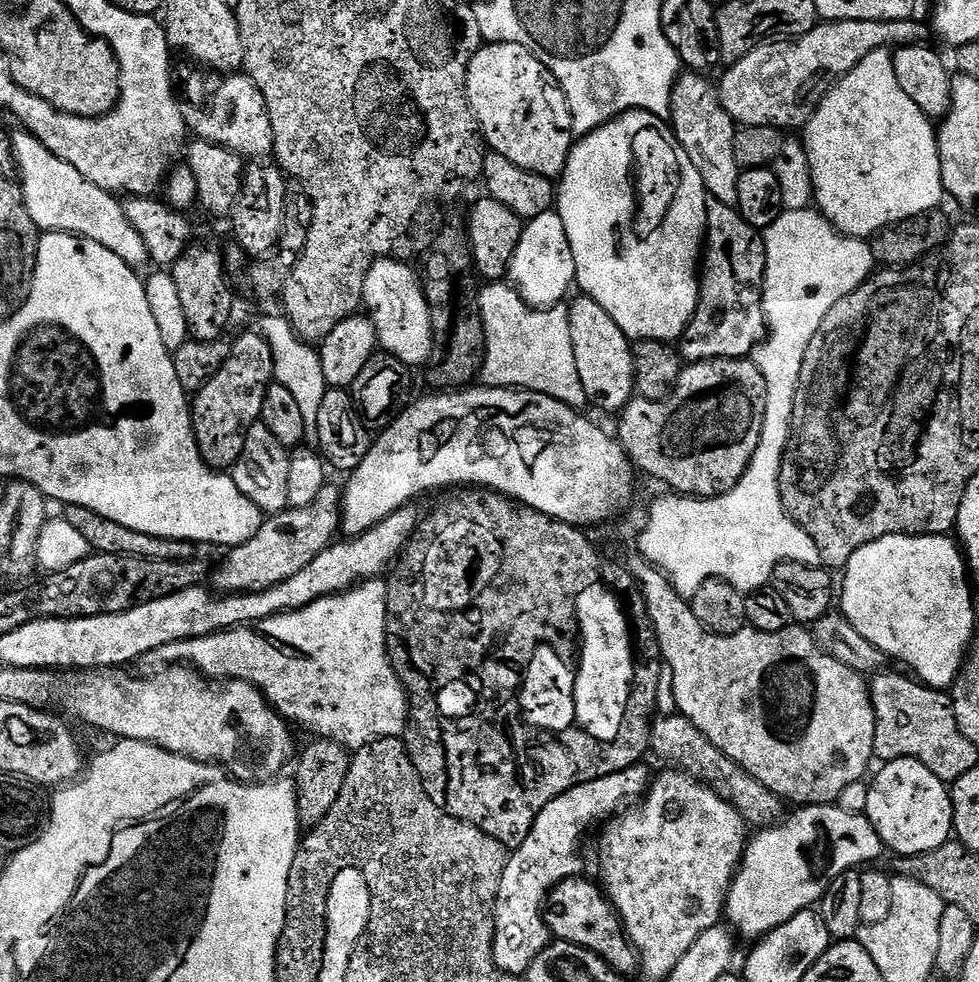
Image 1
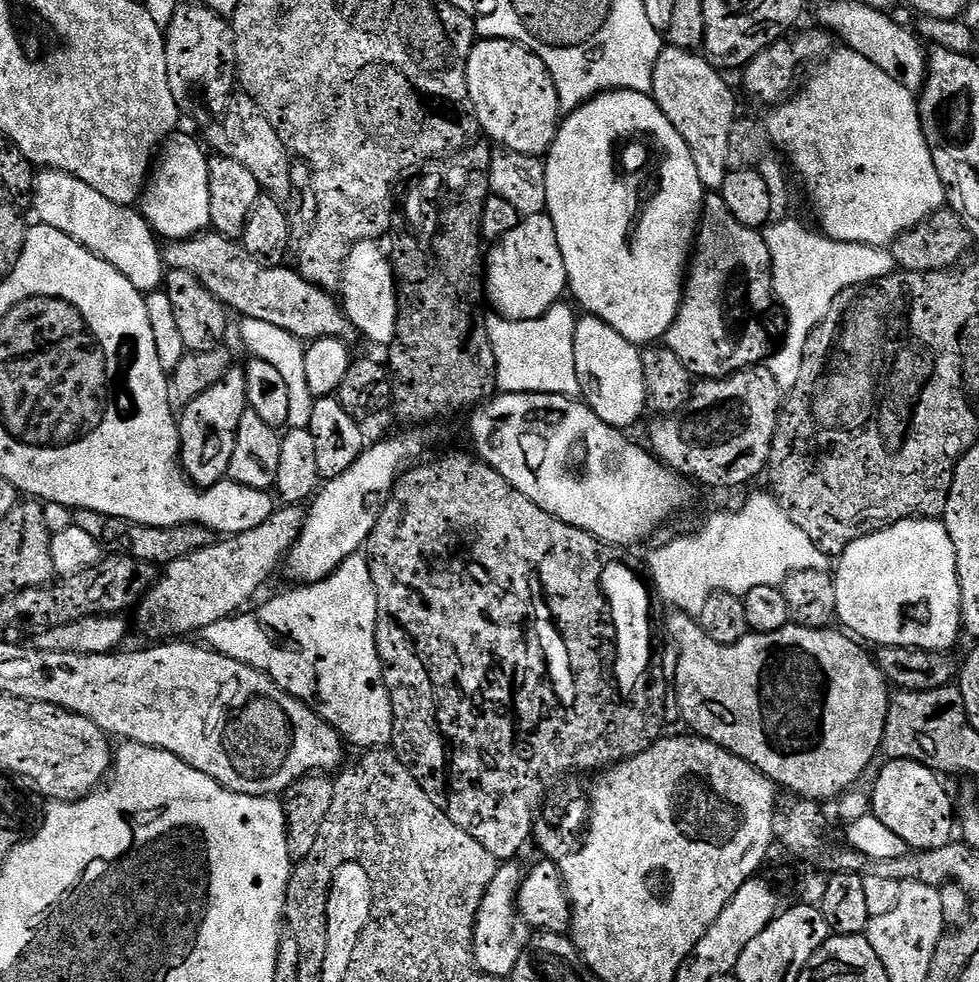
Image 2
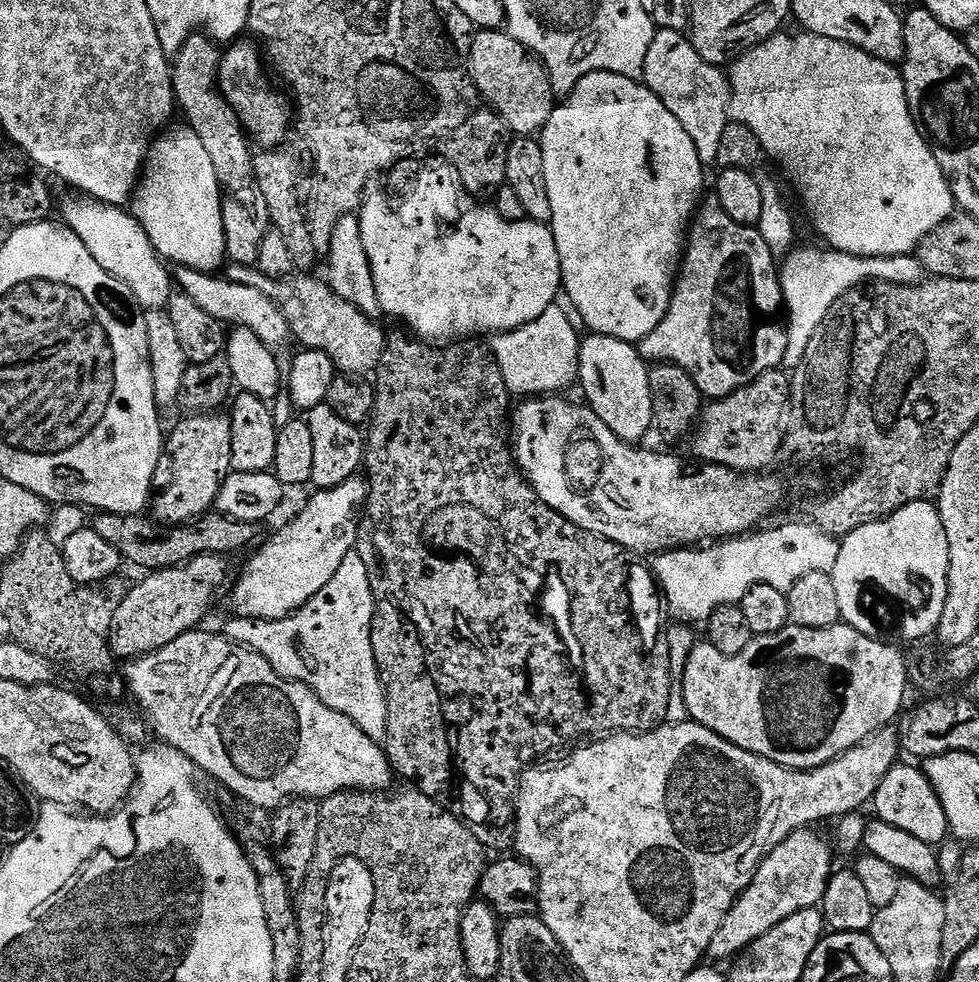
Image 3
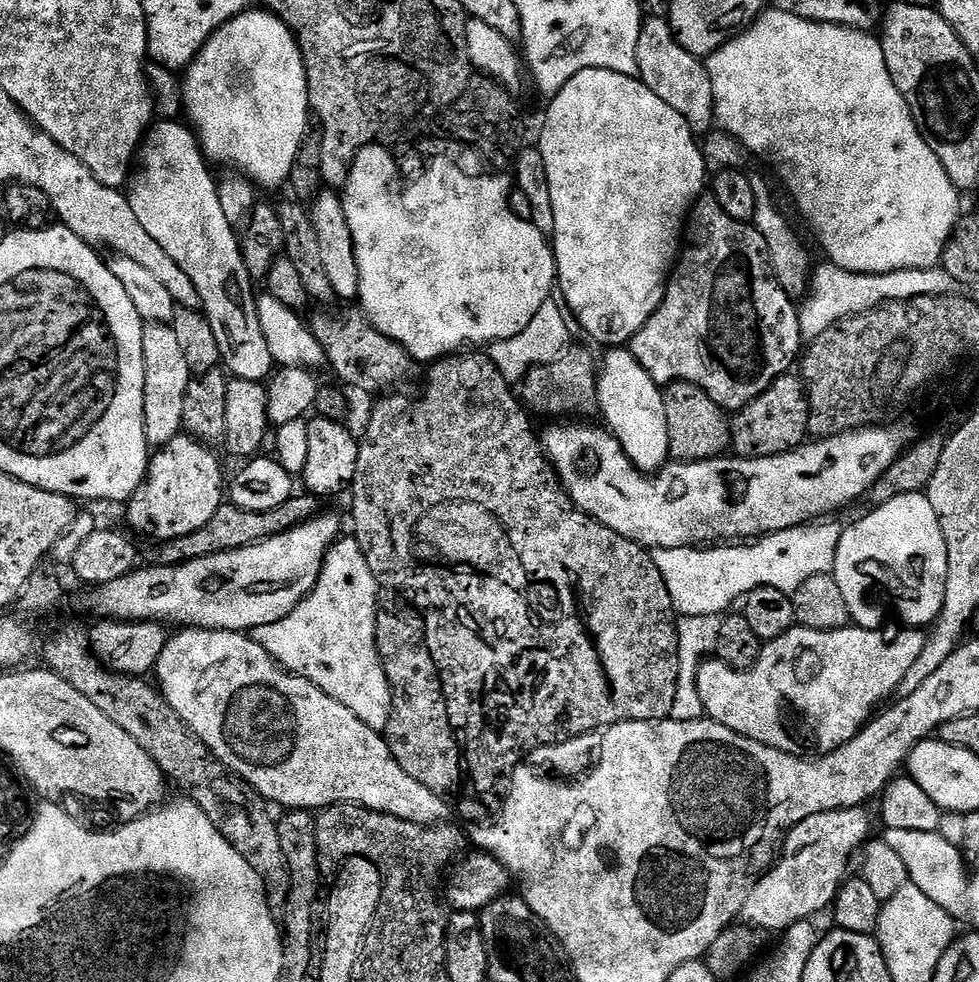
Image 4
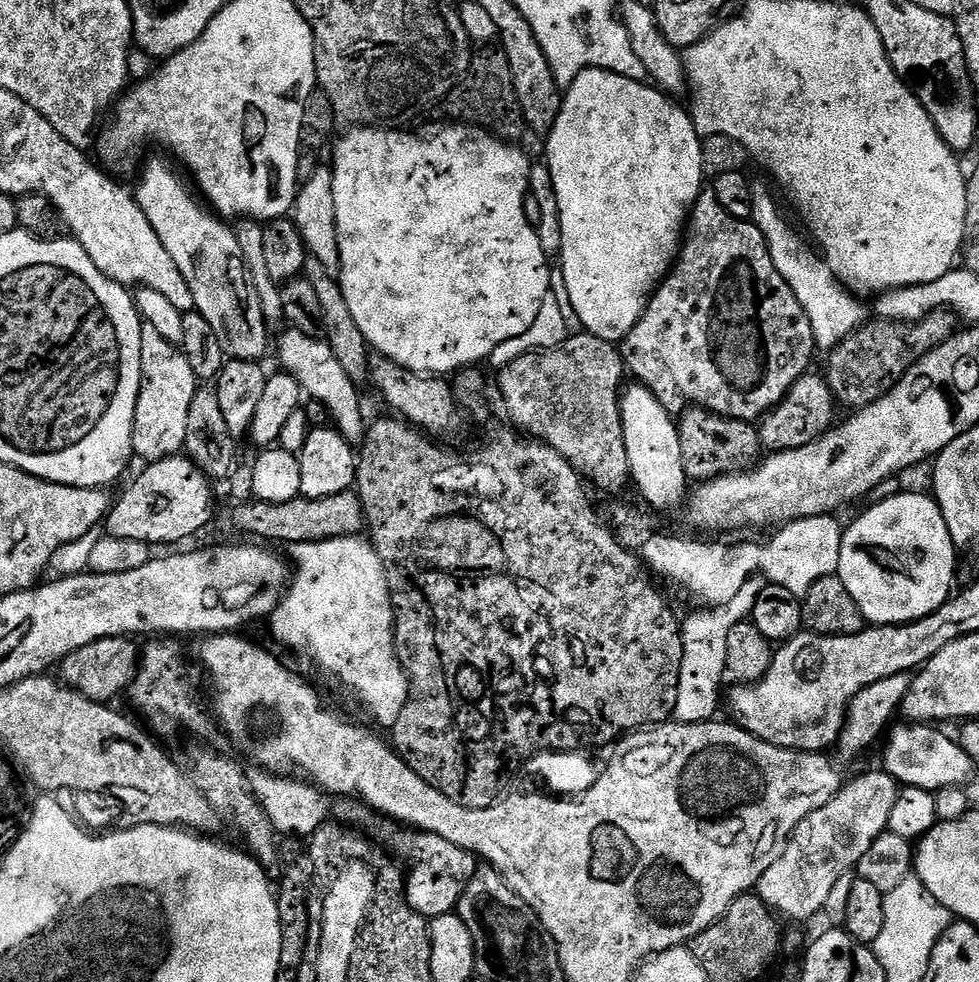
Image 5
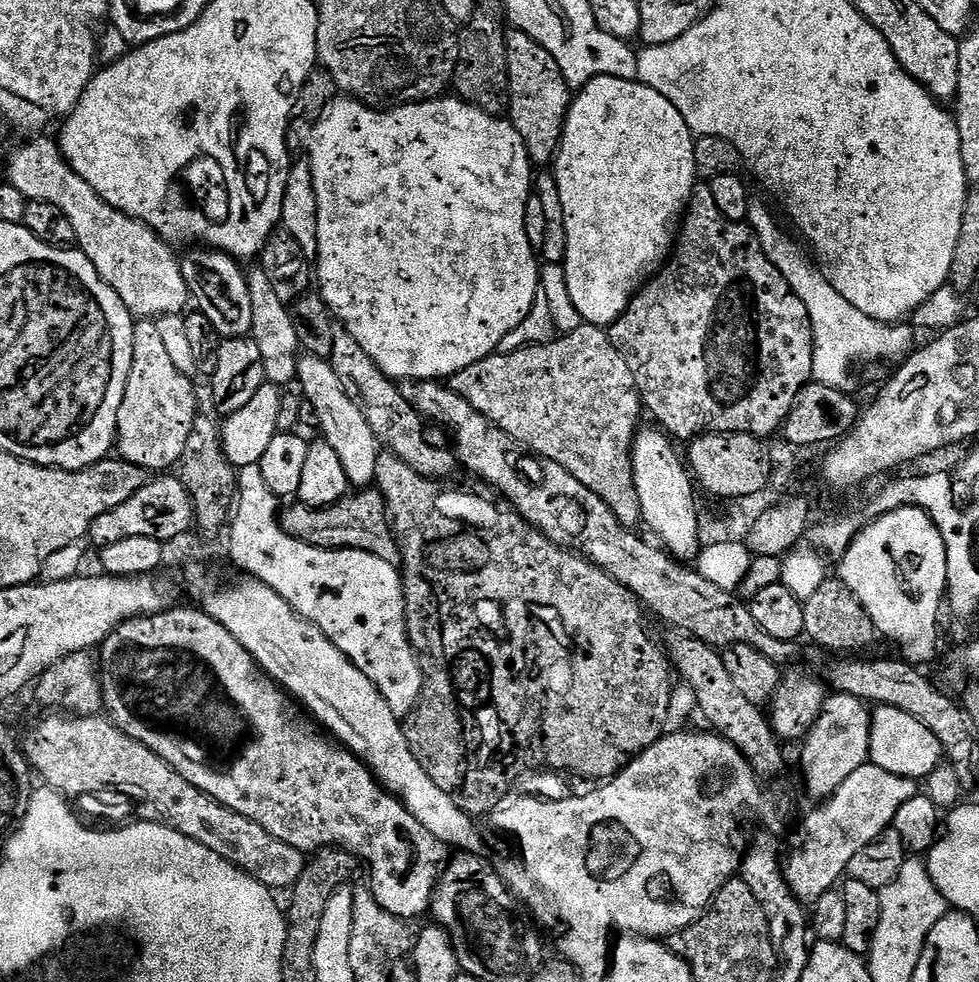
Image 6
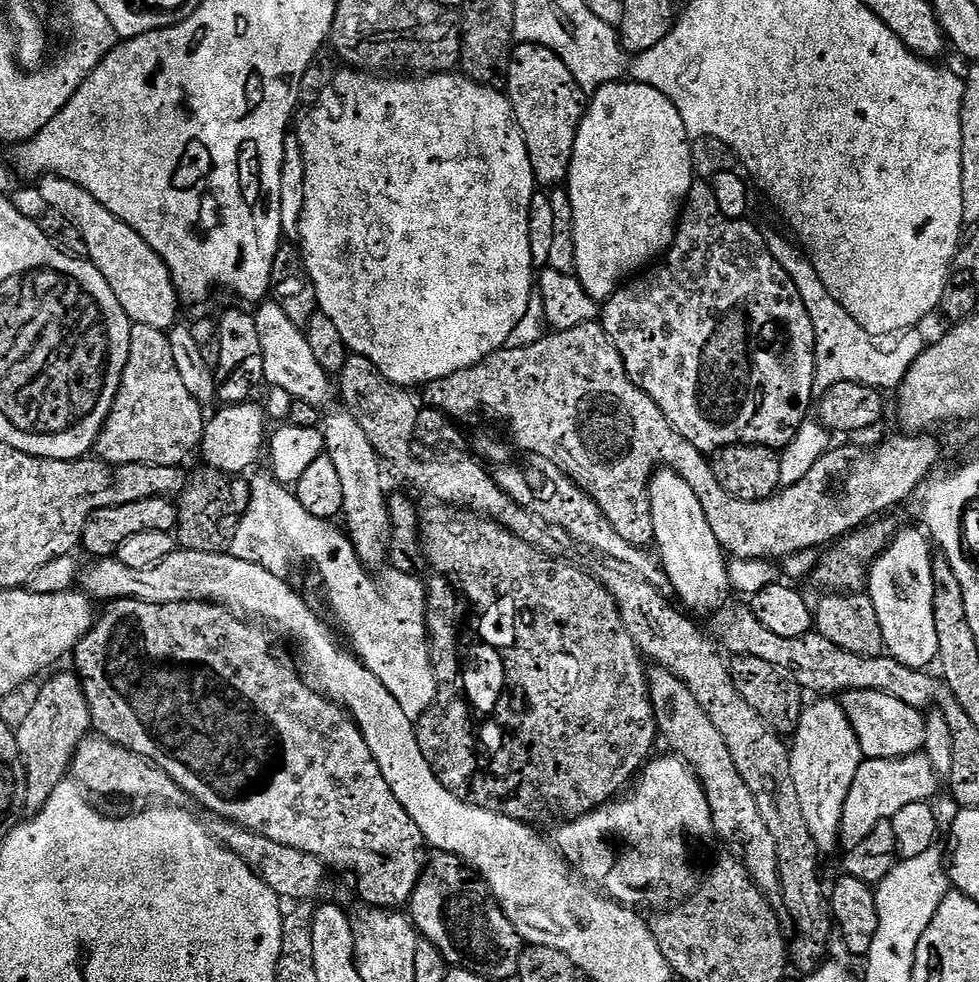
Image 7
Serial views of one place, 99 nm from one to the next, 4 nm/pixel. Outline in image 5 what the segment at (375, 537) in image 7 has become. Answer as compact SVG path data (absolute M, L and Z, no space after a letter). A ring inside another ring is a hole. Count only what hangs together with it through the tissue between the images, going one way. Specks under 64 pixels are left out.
M288 328L280 336L280 360L283 371L295 378L300 384L300 391L305 397L322 402L328 411L328 419L336 431L356 446L363 441L366 431L366 419L360 409L360 391L357 384L342 370L334 350L330 350L328 341L315 336L307 336L298 330Z

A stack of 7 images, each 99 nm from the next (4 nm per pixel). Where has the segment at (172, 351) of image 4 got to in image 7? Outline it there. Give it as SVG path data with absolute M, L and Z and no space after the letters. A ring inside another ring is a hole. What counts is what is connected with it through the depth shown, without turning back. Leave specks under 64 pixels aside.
M133 324L120 389L100 437L96 439L95 455L107 464L180 466L191 452L199 449L205 423L205 409L190 390L186 390L178 375L168 332L154 330L154 326Z

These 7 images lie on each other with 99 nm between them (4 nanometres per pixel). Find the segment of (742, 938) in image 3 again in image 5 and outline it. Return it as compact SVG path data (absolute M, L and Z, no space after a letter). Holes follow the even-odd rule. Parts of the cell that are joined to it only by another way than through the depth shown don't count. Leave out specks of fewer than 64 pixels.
M883 770L866 772L850 784L845 783L838 795L822 806L822 810L814 810L814 814L792 831L782 851L760 875L760 899L781 917L789 916L792 920L819 917L838 878L855 869L862 854L866 854L866 850L870 850L886 831L897 791L896 779Z

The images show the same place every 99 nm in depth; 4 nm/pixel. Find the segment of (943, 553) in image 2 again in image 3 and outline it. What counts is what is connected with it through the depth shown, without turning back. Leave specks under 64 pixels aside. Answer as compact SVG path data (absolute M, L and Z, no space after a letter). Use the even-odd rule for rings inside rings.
M932 500L910 502L899 508L891 518L881 518L856 528L840 540L840 553L830 573L834 591L838 593L840 619L862 634L879 637L880 632L904 631L908 636L935 633L948 597L950 550L942 526L940 509Z

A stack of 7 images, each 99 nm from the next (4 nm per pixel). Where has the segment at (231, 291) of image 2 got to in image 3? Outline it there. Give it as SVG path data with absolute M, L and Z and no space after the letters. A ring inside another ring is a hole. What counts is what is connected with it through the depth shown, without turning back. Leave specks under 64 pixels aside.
M232 264L227 269L226 276L233 284L257 288L262 290L262 294L266 294L270 299L276 301L276 305L282 310L282 314L290 326L294 340L300 343L299 347L301 349L313 348L327 354L330 362L334 362L337 373L349 378L359 377L361 375L360 352L376 352L376 354L380 354L383 353L386 347L386 332L383 332L376 325L377 321L371 316L362 314L362 310L358 310L358 306L346 302L346 298L339 296L323 279L315 280L315 275L296 274L287 280L271 280L270 277L263 276L260 269L255 266Z

